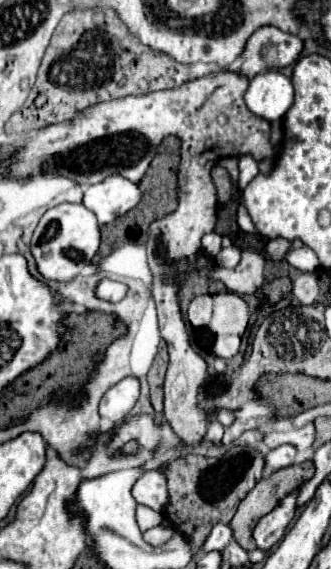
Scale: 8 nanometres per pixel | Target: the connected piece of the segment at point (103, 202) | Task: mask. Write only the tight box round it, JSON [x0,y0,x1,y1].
[83,174,143,226]

